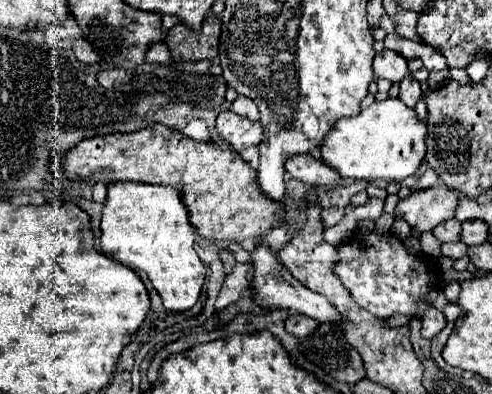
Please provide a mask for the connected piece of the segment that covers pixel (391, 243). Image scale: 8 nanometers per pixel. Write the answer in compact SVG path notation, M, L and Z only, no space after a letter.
M367 232L359 238L351 238L343 244L337 246L339 252L339 262L333 266L333 272L337 274L337 278L345 284L345 288L349 290L349 294L353 296L353 300L369 310L373 316L387 320L393 314L403 314L403 316L411 316L411 318L421 318L423 312L427 308L431 308L429 302L429 294L439 286L439 274L437 274L437 266L435 262L423 262L423 256L411 252L399 238L389 238L383 232Z

